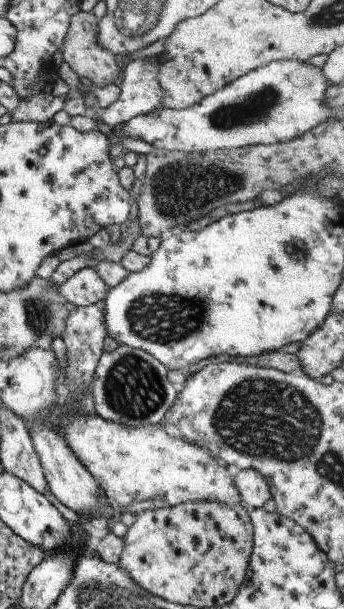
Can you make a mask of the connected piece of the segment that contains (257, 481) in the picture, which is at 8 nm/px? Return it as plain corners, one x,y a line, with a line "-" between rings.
231,467
230,472
245,508
251,510
265,506
265,502
271,498
271,492
267,480
259,472
252,469
238,470
236,467

